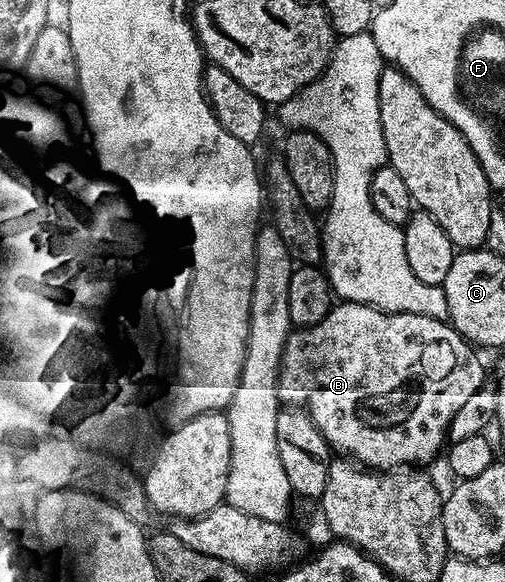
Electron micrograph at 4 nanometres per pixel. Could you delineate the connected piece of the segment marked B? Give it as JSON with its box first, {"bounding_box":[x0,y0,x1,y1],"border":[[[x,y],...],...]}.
{"bounding_box":[281,300,486,470],"border":[[[350,300],[337,302],[327,314],[327,318],[323,318],[323,322],[310,328],[297,328],[290,335],[285,344],[285,359],[281,362],[281,399],[286,405],[303,408],[309,413],[315,424],[319,426],[323,438],[327,438],[329,447],[333,449],[334,453],[344,454],[370,470],[400,470],[416,464],[425,466],[428,460],[436,458],[437,451],[441,447],[441,451],[446,447],[449,423],[453,421],[455,414],[459,414],[463,402],[467,402],[467,398],[471,398],[471,394],[475,394],[486,383],[485,368],[476,354],[478,355],[474,345],[464,340],[453,329],[453,325],[445,320],[436,320],[423,314],[384,312],[370,304],[360,304]]]}

